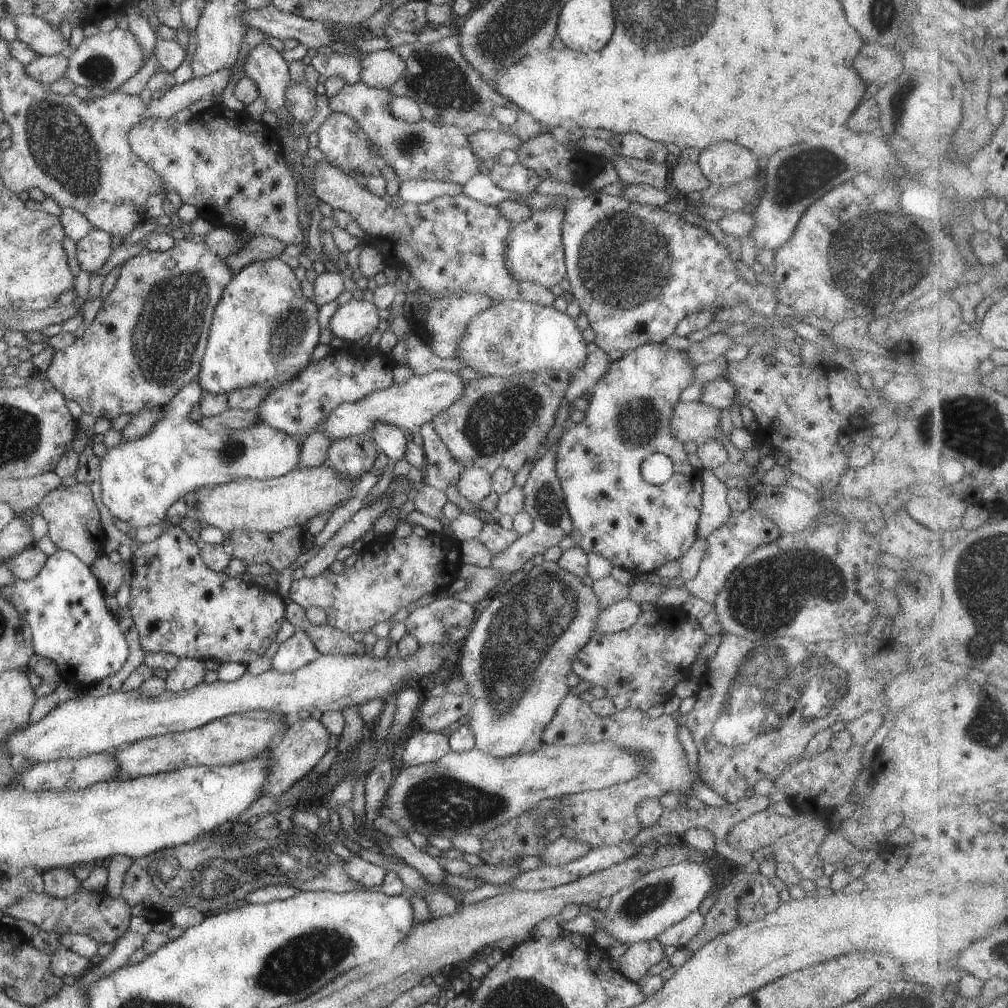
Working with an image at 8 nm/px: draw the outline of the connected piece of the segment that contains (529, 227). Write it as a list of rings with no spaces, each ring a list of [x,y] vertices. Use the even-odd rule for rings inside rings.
[[[545,206],[545,208],[533,209],[529,218],[519,222],[507,232],[505,238],[505,254],[503,262],[507,272],[515,280],[527,280],[533,284],[539,284],[550,289],[566,276],[564,266],[563,246],[561,243],[561,220],[563,220],[563,208],[559,206]]]

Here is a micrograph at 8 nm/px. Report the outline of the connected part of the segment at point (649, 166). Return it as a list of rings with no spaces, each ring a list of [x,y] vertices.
[[[614,154],[610,161],[624,184],[639,184],[657,190],[669,190],[670,167],[656,161],[638,160]]]

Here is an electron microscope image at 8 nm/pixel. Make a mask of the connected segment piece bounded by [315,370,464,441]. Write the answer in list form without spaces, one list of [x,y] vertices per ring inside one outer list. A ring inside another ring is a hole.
[[[433,370],[429,374],[412,374],[400,384],[389,384],[381,390],[373,390],[361,400],[353,402],[341,402],[337,404],[315,428],[317,433],[325,434],[330,441],[347,436],[368,434],[371,426],[377,422],[393,424],[405,433],[415,434],[419,428],[430,422],[437,412],[441,412],[453,404],[463,394],[464,381],[457,373]]]

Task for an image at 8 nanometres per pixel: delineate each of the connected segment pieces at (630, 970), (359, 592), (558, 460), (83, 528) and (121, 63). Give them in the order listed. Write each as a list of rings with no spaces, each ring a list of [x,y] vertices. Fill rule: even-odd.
[[[656,939],[641,940],[629,944],[627,950],[617,959],[619,963],[618,972],[627,980],[637,983],[637,980],[645,976],[650,966],[664,960],[664,949],[665,947]]]
[[[426,533],[419,537],[410,534],[403,539],[380,536],[381,539],[363,544],[359,558],[349,568],[340,574],[333,574],[325,570],[315,578],[299,578],[291,582],[288,598],[303,608],[315,606],[325,610],[327,625],[351,636],[354,633],[364,635],[378,622],[387,621],[397,610],[410,608],[413,603],[427,594],[439,595],[448,592],[455,584],[460,582],[458,569],[460,563],[459,542],[441,533]]]
[[[662,343],[639,346],[638,348],[623,353],[621,358],[617,358],[617,360],[611,362],[610,366],[607,366],[607,372],[605,372],[593,386],[589,386],[587,392],[591,395],[591,398],[589,398],[588,401],[589,408],[584,412],[585,417],[578,424],[570,424],[559,438],[556,446],[557,452],[554,460],[555,473],[557,474],[557,478],[559,478],[559,483],[561,484],[564,495],[565,507],[571,520],[571,532],[569,532],[569,537],[573,540],[575,547],[579,548],[583,553],[587,554],[587,552],[589,552],[596,555],[599,554],[609,562],[611,567],[620,567],[628,571],[633,577],[645,573],[652,574],[657,571],[661,565],[679,559],[689,549],[693,540],[695,540],[695,532],[697,530],[701,510],[701,483],[691,482],[691,478],[695,476],[696,472],[694,472],[694,469],[689,465],[687,454],[685,454],[682,444],[671,436],[671,428],[669,428],[671,410],[673,410],[673,406],[677,404],[681,390],[683,390],[685,386],[689,386],[689,382],[691,382],[691,378],[693,378],[693,368],[694,365],[685,358],[683,352],[671,349],[669,346]],[[653,452],[659,452],[671,460],[673,474],[671,474],[670,478],[667,478],[664,484],[646,484],[641,479],[639,466],[641,462],[643,462],[649,454],[653,454]]]
[[[75,483],[71,486],[57,486],[49,494],[43,494],[43,498],[35,504],[39,515],[47,523],[45,536],[55,544],[56,549],[75,554],[87,567],[95,558],[104,554],[106,542],[106,534],[101,528],[99,512],[93,502],[89,485]]]
[[[115,28],[111,32],[99,32],[81,40],[75,50],[67,50],[67,65],[63,78],[73,82],[75,87],[115,91],[128,78],[137,73],[143,64],[143,52],[129,30]]]

